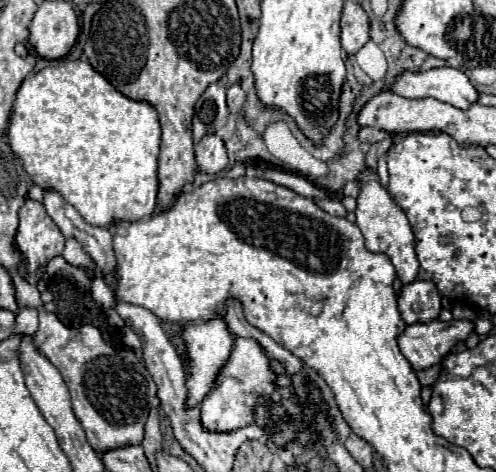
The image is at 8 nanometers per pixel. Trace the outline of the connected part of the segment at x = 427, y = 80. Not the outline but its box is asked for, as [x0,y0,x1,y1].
[388,68,478,110]

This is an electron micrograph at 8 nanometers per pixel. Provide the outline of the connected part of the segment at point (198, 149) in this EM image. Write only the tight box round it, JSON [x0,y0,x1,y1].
[194,134,228,174]

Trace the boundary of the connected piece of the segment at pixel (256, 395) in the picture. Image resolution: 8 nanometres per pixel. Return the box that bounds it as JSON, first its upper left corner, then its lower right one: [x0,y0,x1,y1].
[200,338,274,432]

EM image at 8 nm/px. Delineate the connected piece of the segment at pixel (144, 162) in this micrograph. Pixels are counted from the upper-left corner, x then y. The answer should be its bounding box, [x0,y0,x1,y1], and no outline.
[8,60,161,234]

